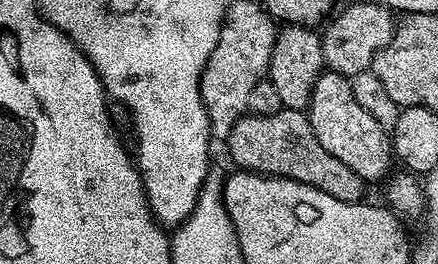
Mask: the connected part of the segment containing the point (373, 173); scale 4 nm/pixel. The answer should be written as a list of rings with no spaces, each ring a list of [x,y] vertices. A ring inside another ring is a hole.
[[[330,70],[324,71],[313,86],[311,104],[305,111],[311,119],[317,142],[321,142],[321,146],[325,146],[333,158],[345,162],[345,166],[349,166],[349,170],[356,172],[363,181],[382,181],[392,171],[393,153],[388,129],[379,125],[377,118],[373,118],[369,110],[363,109],[357,103],[357,98],[353,98],[348,77]]]

